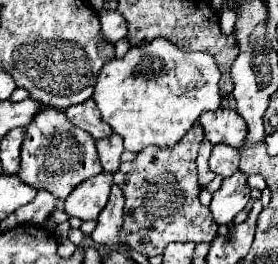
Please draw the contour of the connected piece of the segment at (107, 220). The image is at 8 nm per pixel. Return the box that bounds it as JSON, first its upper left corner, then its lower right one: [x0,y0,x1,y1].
[91,184,125,246]

